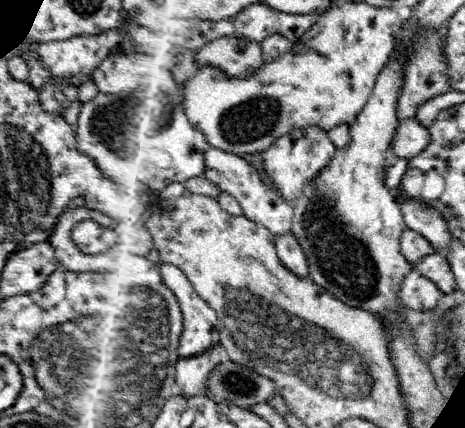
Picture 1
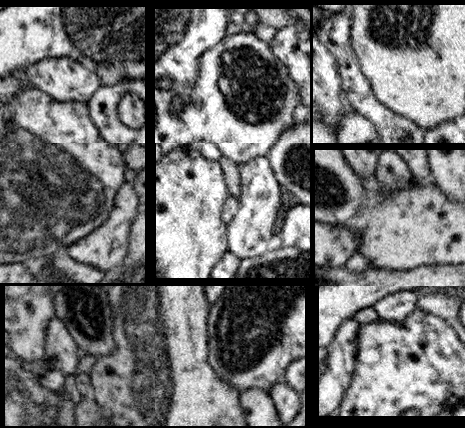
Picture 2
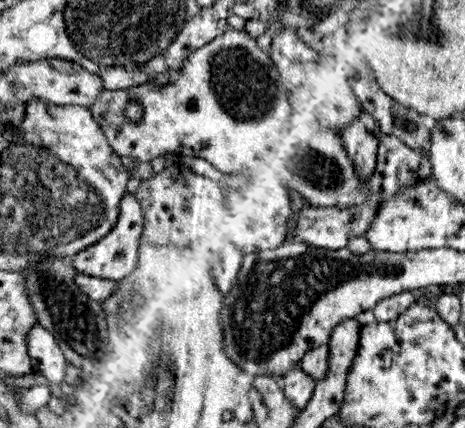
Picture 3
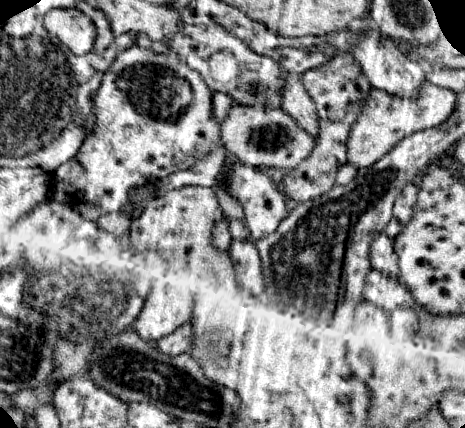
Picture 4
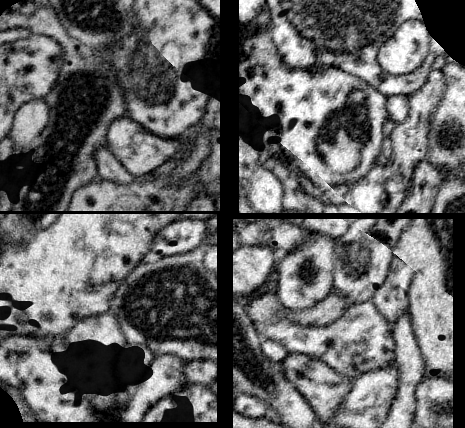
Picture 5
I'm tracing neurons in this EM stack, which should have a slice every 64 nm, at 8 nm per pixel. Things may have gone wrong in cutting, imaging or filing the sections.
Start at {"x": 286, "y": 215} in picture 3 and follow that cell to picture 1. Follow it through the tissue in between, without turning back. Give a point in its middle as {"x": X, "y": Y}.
{"x": 261, "y": 204}

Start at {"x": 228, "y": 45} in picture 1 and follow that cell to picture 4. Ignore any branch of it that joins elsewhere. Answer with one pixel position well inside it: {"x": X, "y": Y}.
{"x": 298, "y": 104}

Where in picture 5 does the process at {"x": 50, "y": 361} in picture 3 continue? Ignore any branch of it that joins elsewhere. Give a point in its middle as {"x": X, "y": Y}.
{"x": 29, "y": 119}

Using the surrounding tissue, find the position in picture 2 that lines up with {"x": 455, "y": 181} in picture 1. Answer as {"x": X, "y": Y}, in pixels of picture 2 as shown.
{"x": 385, "y": 371}

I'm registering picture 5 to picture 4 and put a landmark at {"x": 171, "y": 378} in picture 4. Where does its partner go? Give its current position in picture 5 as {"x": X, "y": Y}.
{"x": 69, "y": 154}

